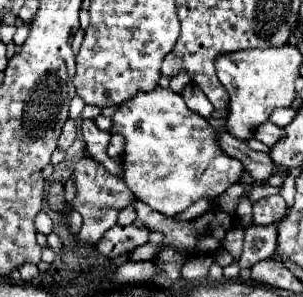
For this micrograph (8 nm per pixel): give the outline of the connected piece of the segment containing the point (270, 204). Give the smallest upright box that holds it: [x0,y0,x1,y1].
[253,196,287,224]

